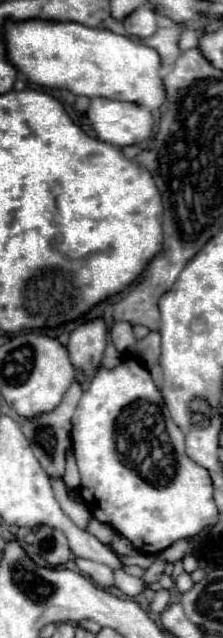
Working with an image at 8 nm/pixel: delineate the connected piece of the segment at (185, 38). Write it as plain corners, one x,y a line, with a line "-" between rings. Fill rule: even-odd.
184,29
184,31
182,31
182,35
180,35
180,41
178,41
180,49
182,49
182,51
188,51
188,49
196,47
196,43
198,43
198,37
200,37
200,31

